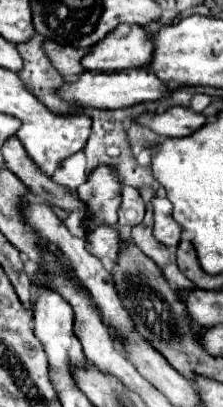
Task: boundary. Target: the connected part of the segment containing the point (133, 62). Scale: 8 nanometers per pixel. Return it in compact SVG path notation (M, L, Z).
M119 25L95 43L81 65L87 71L117 71L129 67L141 67L151 59L153 45L149 33L139 25Z

